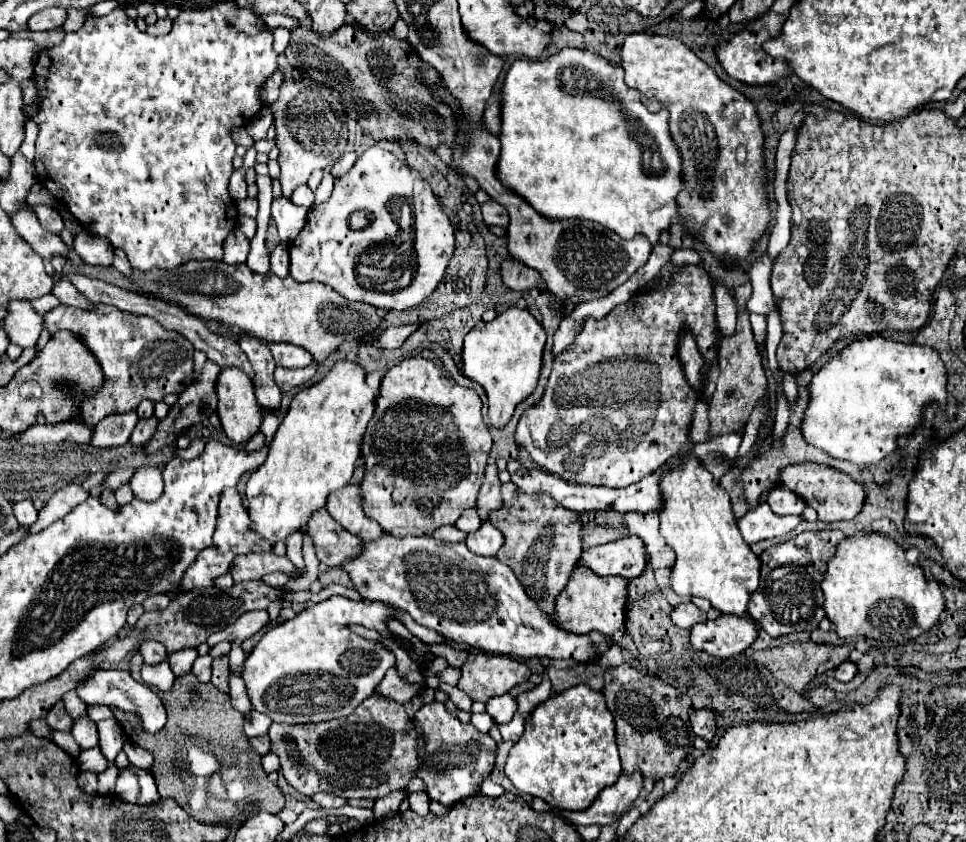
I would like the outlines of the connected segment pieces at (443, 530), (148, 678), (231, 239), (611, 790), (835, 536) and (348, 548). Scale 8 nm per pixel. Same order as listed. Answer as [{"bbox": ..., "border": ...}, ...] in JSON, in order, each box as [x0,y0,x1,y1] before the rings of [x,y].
[{"bbox":[432,526,466,542],"border":[[[440,526],[432,536],[442,542],[464,542],[466,540],[466,534],[460,532],[456,526]]]},{"bbox":[142,660,174,690],"border":[[[166,660],[158,664],[142,664],[142,680],[150,686],[156,686],[158,690],[170,690],[174,682],[174,672]]]},{"bbox":[224,228,250,264],"border":[[[236,228],[228,234],[228,240],[224,242],[224,262],[226,264],[240,264],[246,262],[246,256],[250,252],[250,240]]]},{"bbox":[564,772,644,826],"border":[[[624,772],[614,786],[608,786],[598,794],[598,798],[594,800],[594,804],[590,808],[586,808],[584,812],[564,812],[564,816],[576,826],[612,824],[638,798],[638,794],[642,790],[642,782],[644,782],[644,778],[640,778],[640,772],[634,772],[632,776],[628,776]]]},{"bbox":[748,530,844,638],"border":[[[840,530],[802,532],[794,540],[776,544],[760,554],[760,586],[750,598],[748,614],[760,622],[770,636],[778,638],[790,632],[818,628],[820,620],[824,618],[820,582],[826,572],[826,562],[836,552],[836,542],[842,538],[844,534]]]},{"bbox":[308,508,360,566],"border":[[[318,508],[312,512],[308,520],[308,534],[312,536],[316,556],[322,566],[340,566],[346,558],[358,554],[360,540],[340,528],[336,520],[326,512],[326,508]]]}]

